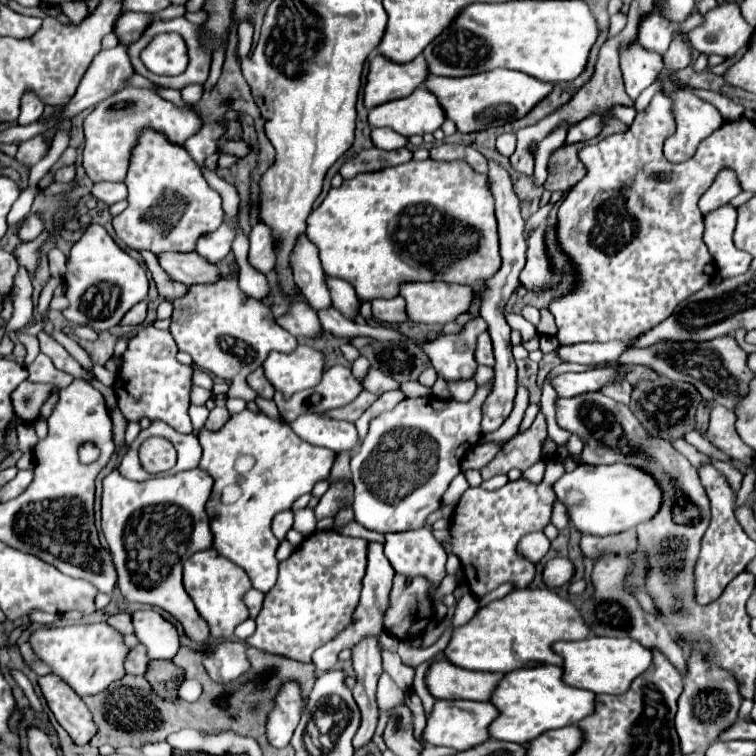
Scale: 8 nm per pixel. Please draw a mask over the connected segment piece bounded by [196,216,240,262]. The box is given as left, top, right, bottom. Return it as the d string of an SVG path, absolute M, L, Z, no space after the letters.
M234 216L230 222L222 224L216 232L210 232L210 234L202 236L196 244L196 252L200 256L208 258L210 262L220 262L232 250L232 242L236 238L238 228L240 228L238 226L238 216Z

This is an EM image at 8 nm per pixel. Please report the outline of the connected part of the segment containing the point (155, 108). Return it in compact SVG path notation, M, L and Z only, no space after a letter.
M122 88L102 100L84 120L84 134L86 134L86 146L84 146L84 170L90 176L92 182L124 182L124 176L128 172L128 164L132 158L132 148L136 146L136 140L140 138L140 132L144 128L152 128L164 132L168 140L176 146L184 146L184 142L198 134L202 128L202 118L191 105L178 108L160 98L154 90L148 88Z

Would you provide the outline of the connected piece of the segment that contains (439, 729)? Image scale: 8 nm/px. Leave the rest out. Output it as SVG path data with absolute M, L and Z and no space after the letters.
M438 700L434 704L434 712L428 718L424 728L424 740L434 746L452 746L456 750L470 750L478 744L484 744L488 736L488 728L492 720L498 716L498 708L492 702L474 702L474 700Z

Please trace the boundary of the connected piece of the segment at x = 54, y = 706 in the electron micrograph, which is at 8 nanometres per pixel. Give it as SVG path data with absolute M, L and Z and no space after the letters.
M56 674L42 676L38 684L60 726L76 744L88 744L96 734L96 722L84 700Z

